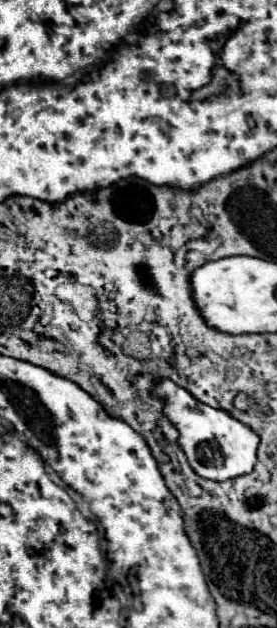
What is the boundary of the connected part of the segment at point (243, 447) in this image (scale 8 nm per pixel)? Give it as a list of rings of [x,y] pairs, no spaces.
[[[161,381],[155,395],[165,399],[165,415],[171,423],[179,429],[179,445],[185,451],[189,465],[195,469],[197,475],[213,481],[227,481],[245,473],[251,473],[257,461],[257,445],[259,437],[241,421],[233,419],[229,413],[221,409],[213,409],[205,403],[199,403],[191,393],[177,387],[173,381]]]

